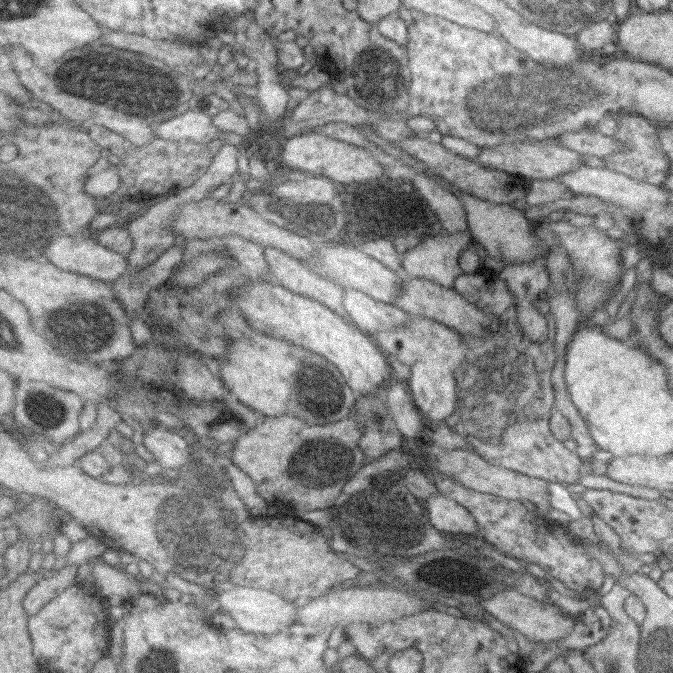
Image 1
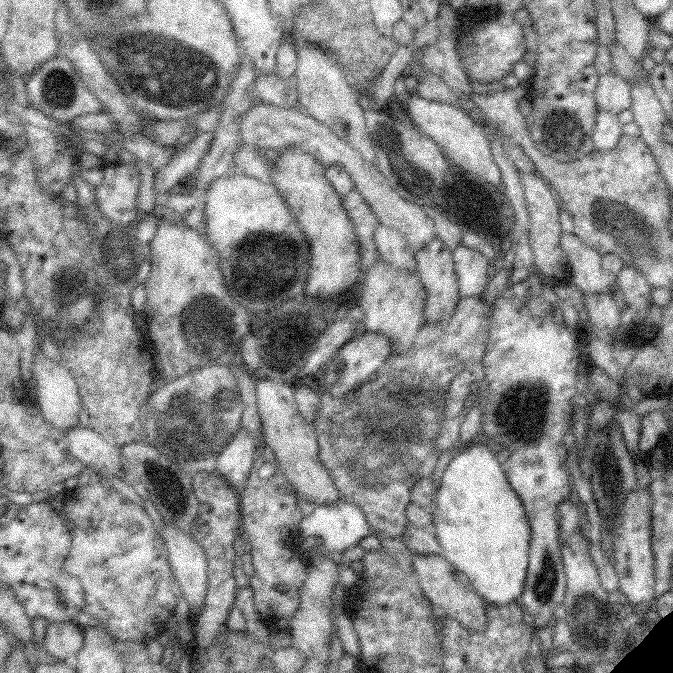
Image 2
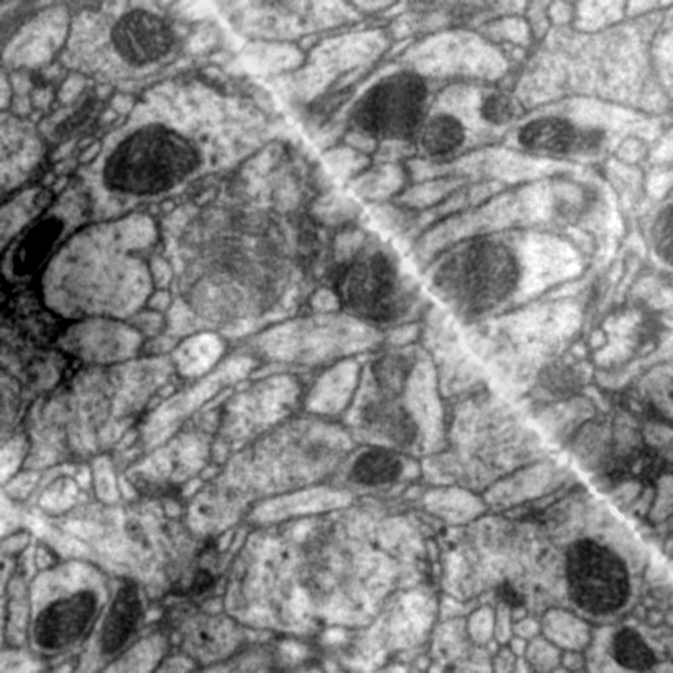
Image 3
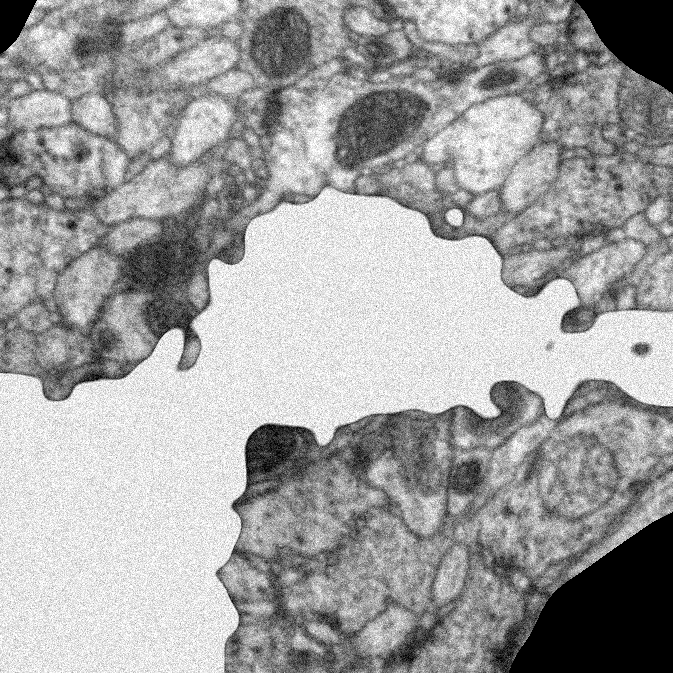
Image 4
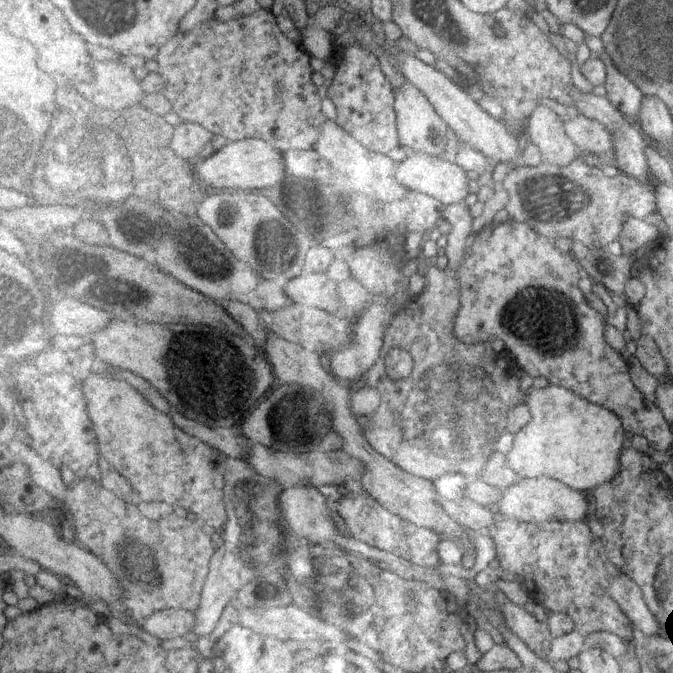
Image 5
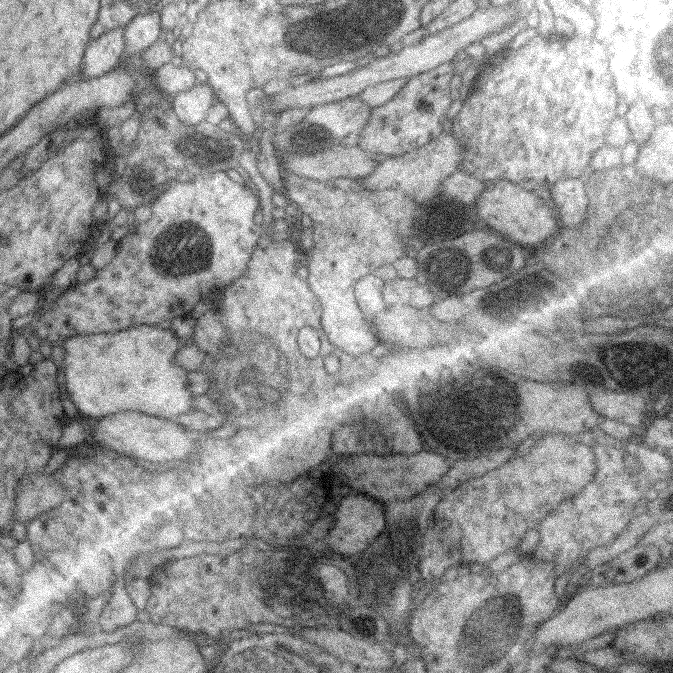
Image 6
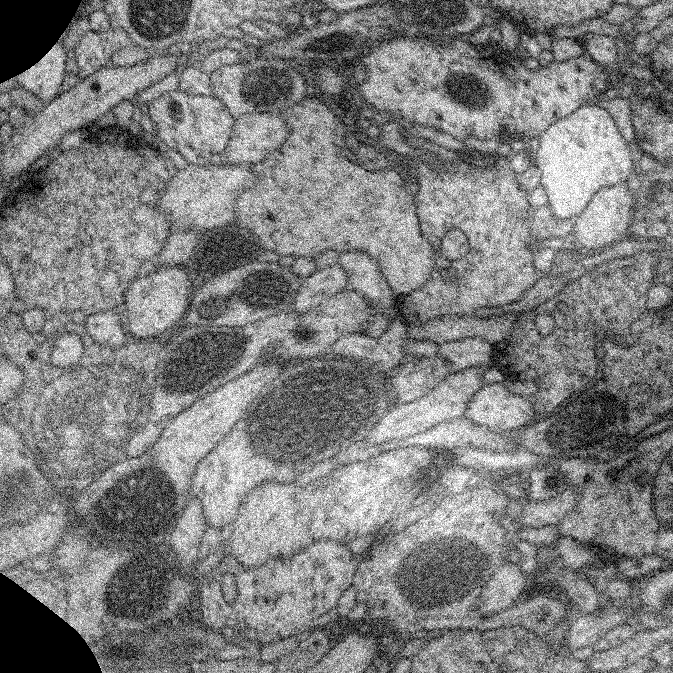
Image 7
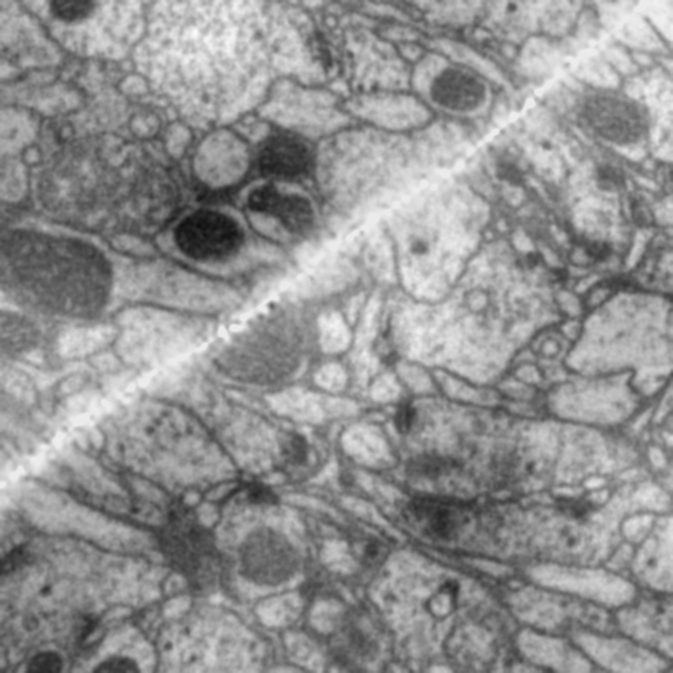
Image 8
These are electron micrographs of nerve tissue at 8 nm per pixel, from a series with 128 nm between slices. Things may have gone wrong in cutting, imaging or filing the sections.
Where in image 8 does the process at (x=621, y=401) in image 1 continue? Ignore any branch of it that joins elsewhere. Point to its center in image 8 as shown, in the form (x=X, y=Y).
(x=636, y=331)

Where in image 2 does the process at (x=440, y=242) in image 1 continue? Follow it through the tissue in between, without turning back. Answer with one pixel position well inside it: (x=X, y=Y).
(x=472, y=270)

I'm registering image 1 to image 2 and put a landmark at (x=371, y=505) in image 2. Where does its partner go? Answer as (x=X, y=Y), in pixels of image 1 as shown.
(x=540, y=460)

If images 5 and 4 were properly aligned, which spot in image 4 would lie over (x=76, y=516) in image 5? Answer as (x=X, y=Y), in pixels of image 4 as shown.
(x=312, y=625)

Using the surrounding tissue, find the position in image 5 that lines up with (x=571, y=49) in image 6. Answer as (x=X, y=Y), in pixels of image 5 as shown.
(x=216, y=19)

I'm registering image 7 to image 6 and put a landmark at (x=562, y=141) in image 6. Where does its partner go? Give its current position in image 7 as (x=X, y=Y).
(x=90, y=269)

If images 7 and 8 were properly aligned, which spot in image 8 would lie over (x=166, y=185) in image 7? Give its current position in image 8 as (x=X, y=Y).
(x=309, y=82)

